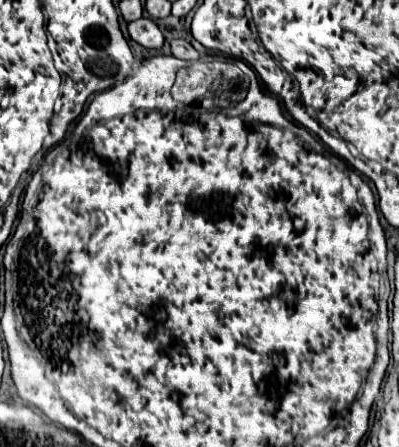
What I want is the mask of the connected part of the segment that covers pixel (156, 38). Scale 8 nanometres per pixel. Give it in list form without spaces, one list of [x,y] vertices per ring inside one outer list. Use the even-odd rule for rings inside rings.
[[[140,18],[128,24],[128,34],[144,48],[162,48],[164,36],[152,18]]]

